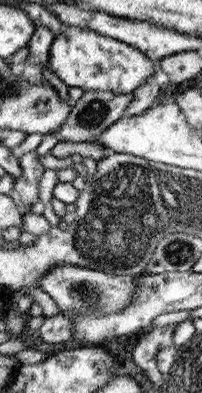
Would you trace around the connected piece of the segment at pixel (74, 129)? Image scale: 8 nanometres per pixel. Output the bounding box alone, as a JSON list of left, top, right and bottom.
[55,90,131,142]

